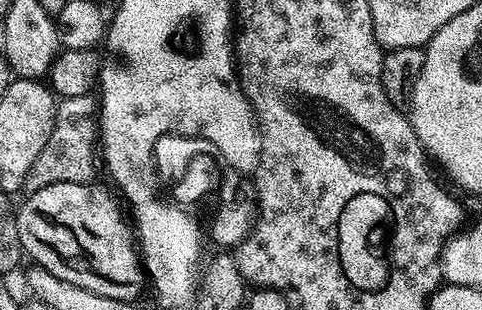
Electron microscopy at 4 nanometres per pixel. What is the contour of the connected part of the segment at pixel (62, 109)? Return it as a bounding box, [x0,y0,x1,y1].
[22,95,99,194]

